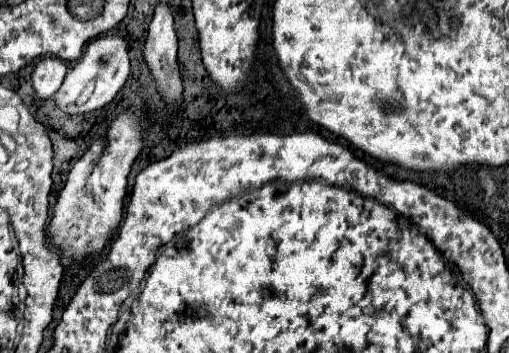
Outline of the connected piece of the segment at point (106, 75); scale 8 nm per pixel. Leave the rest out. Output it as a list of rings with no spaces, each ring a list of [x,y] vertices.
[[[98,36],[88,44],[86,54],[76,62],[76,66],[68,70],[62,86],[58,88],[52,100],[64,114],[86,114],[104,108],[108,102],[112,102],[128,76],[130,58],[126,40],[122,36]]]

